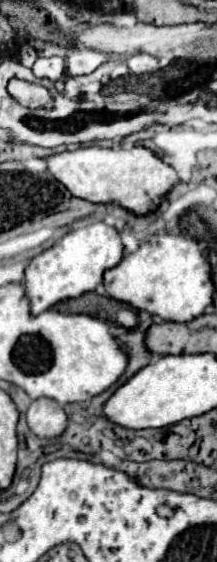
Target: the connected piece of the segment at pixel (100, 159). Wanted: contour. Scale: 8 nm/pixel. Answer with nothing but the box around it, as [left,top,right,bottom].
[46,147,178,215]

